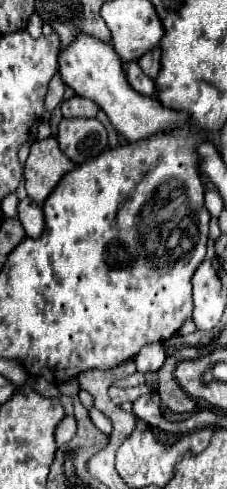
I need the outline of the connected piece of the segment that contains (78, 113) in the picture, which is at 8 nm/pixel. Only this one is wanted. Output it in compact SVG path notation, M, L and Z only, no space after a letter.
M76 95L62 103L62 115L64 119L90 119L98 115L98 107L90 99Z

